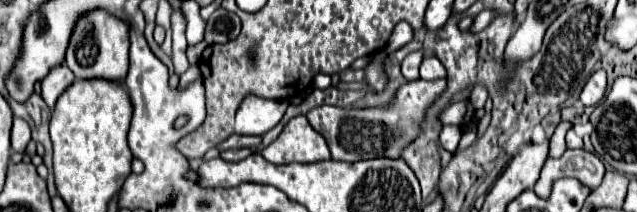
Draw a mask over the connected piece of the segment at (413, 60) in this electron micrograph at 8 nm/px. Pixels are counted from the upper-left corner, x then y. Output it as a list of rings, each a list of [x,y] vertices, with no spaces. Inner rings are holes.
[[[415,51],[415,53],[409,53],[405,59],[403,59],[403,75],[411,81],[411,79],[417,79],[419,77],[419,65],[423,61],[423,51]]]

